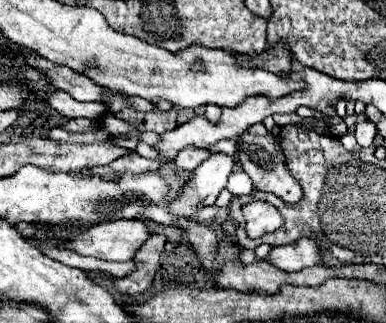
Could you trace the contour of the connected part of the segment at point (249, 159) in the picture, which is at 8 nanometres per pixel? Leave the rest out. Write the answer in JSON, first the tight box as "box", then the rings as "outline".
{"box":[237,134,303,206],"outline":[[[241,134],[237,138],[237,154],[239,154],[239,162],[243,166],[243,170],[249,174],[249,178],[253,180],[253,186],[263,190],[263,192],[273,192],[275,196],[279,196],[285,204],[293,206],[297,202],[301,202],[303,198],[303,190],[299,186],[299,182],[289,174],[285,162],[283,162],[283,152],[279,150],[277,138],[273,134],[265,134],[265,136],[255,136],[255,134]]]}

